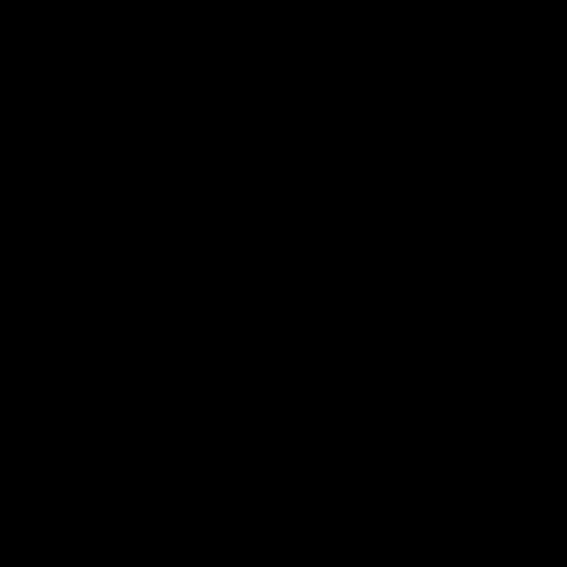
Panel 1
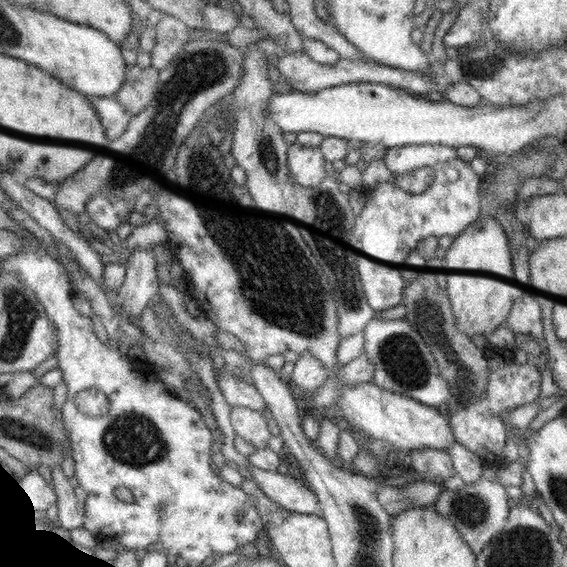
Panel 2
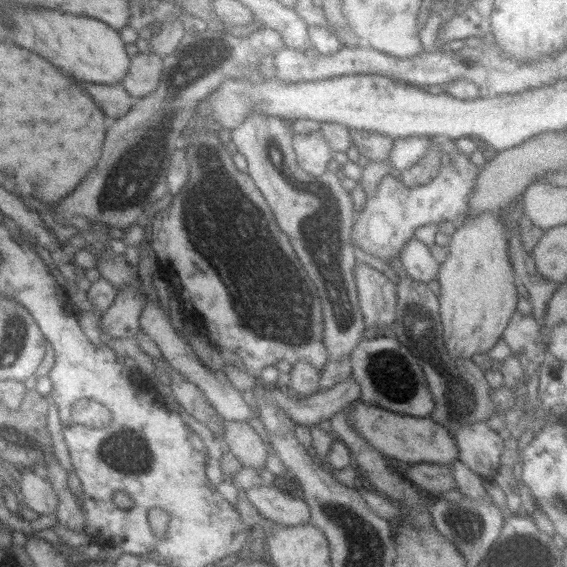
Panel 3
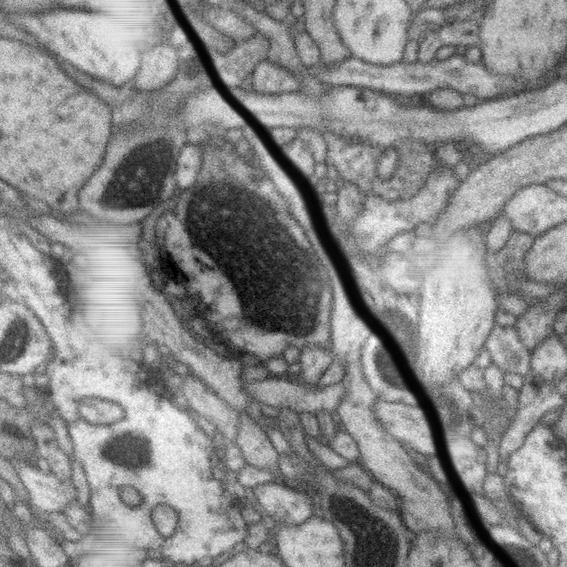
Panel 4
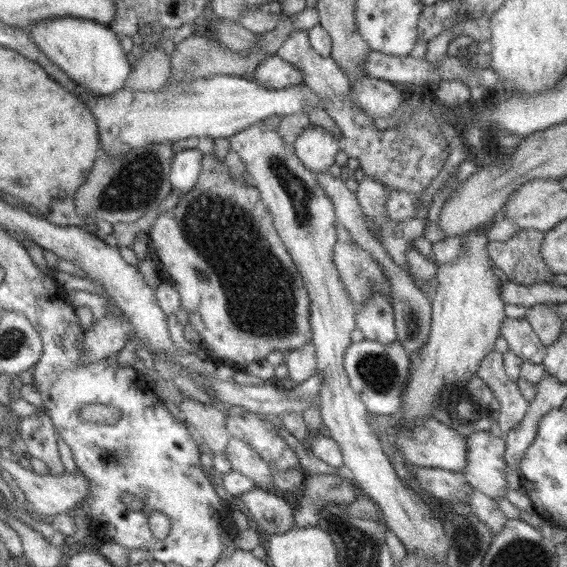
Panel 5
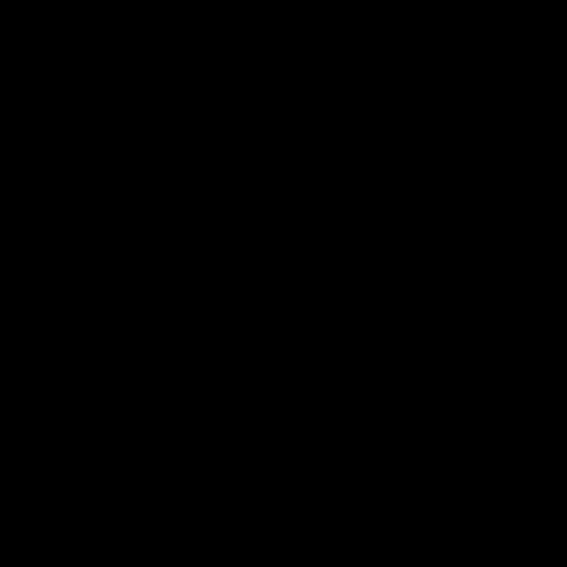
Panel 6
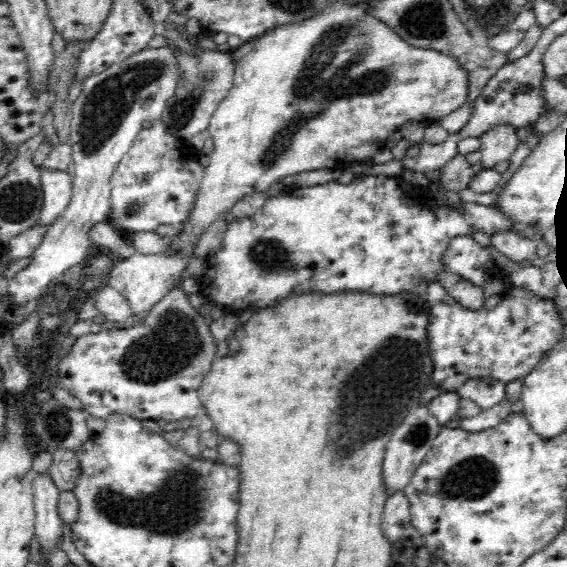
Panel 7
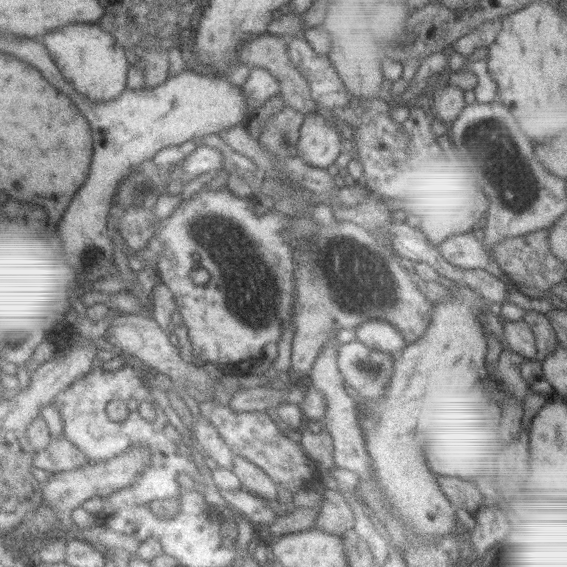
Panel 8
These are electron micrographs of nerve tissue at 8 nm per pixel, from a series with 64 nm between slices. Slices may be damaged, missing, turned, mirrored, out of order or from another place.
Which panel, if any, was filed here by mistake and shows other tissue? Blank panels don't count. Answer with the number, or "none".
7

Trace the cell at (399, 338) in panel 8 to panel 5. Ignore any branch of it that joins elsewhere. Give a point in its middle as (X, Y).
(376, 320)

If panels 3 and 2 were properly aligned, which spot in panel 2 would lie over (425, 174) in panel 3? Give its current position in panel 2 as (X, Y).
(423, 182)

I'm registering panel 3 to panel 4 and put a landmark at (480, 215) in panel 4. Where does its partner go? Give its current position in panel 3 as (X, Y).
(490, 209)

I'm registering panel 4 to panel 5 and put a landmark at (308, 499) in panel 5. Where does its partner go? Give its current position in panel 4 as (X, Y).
(318, 493)

